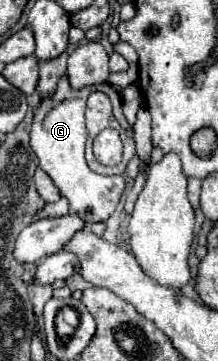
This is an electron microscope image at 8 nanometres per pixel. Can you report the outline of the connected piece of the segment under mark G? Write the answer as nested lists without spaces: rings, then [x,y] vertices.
[[[61,77],[55,93],[51,97],[45,97],[35,111],[29,139],[29,145],[39,159],[39,167],[53,179],[61,195],[69,199],[69,213],[83,217],[87,223],[107,221],[125,191],[125,179],[121,175],[99,177],[97,173],[91,173],[85,163],[85,101],[91,91],[107,93],[107,89],[103,89],[105,85],[109,83],[73,89],[67,77]]]

